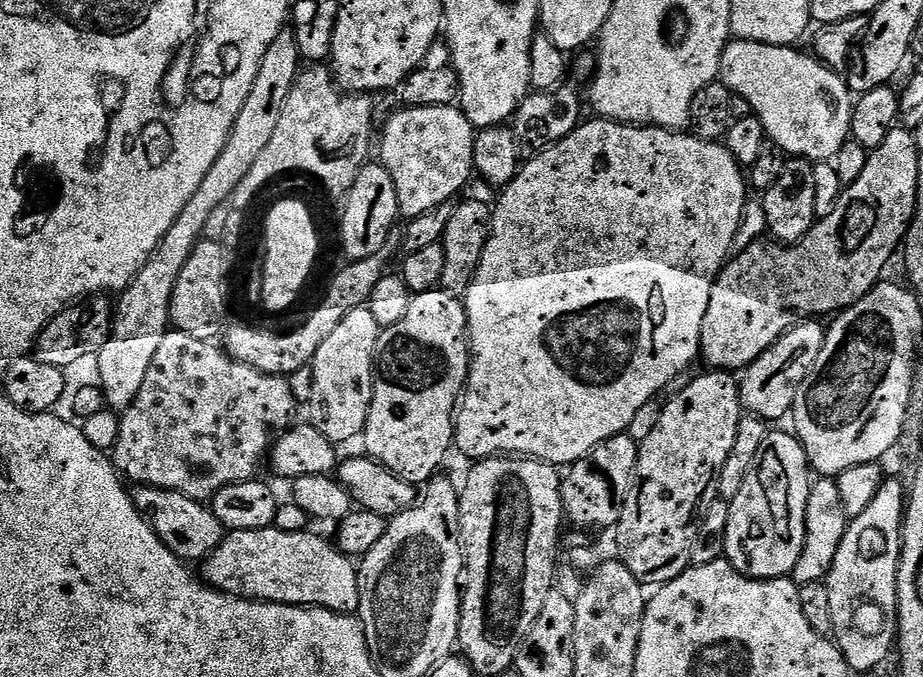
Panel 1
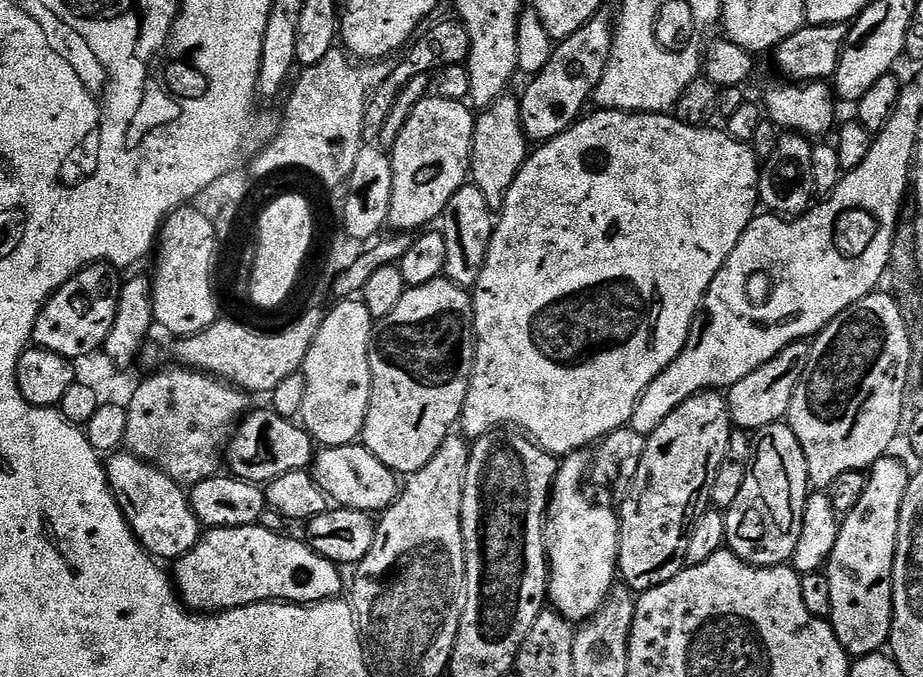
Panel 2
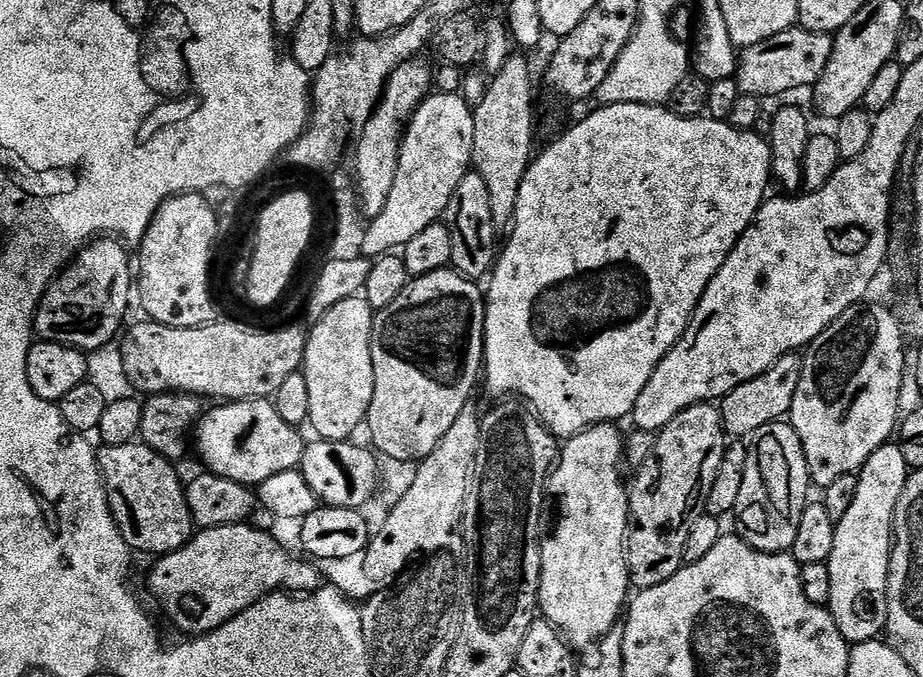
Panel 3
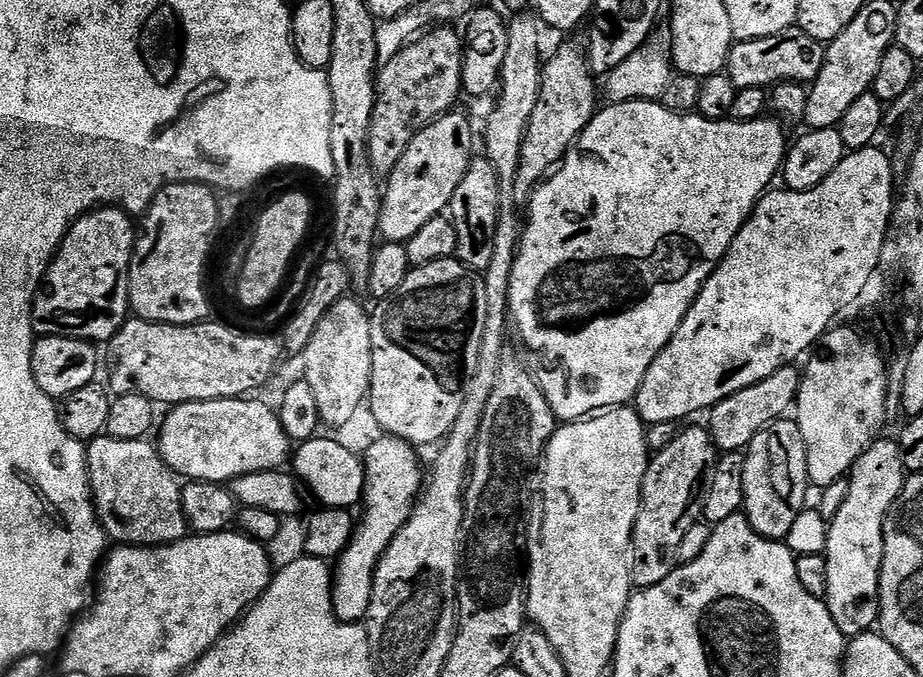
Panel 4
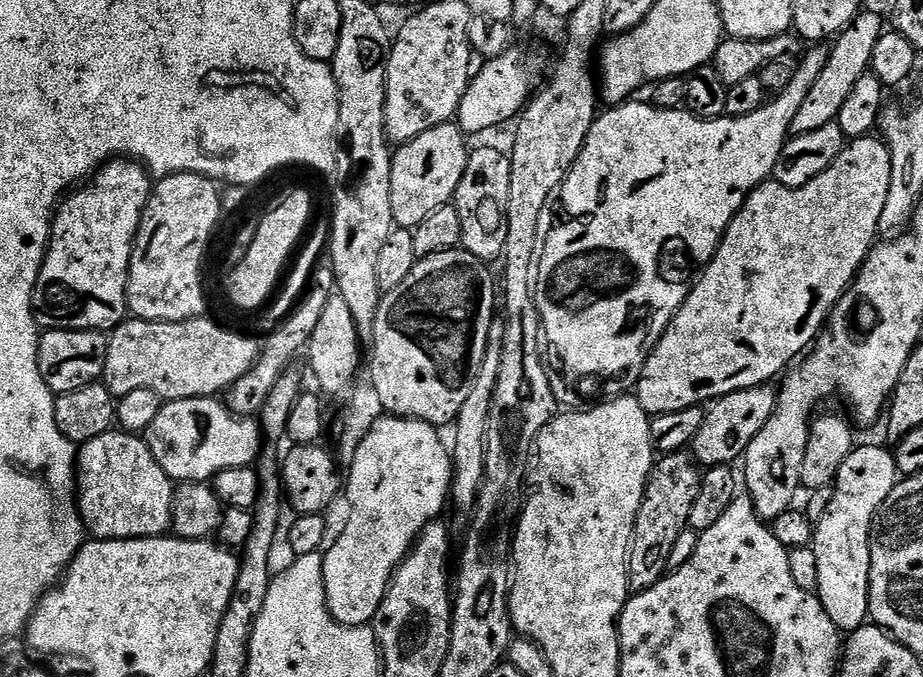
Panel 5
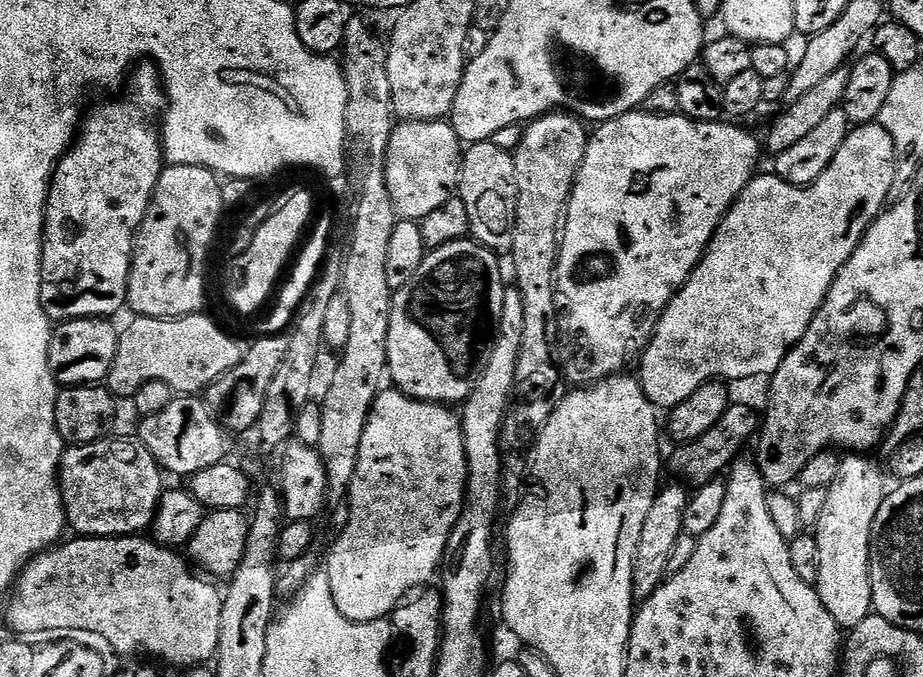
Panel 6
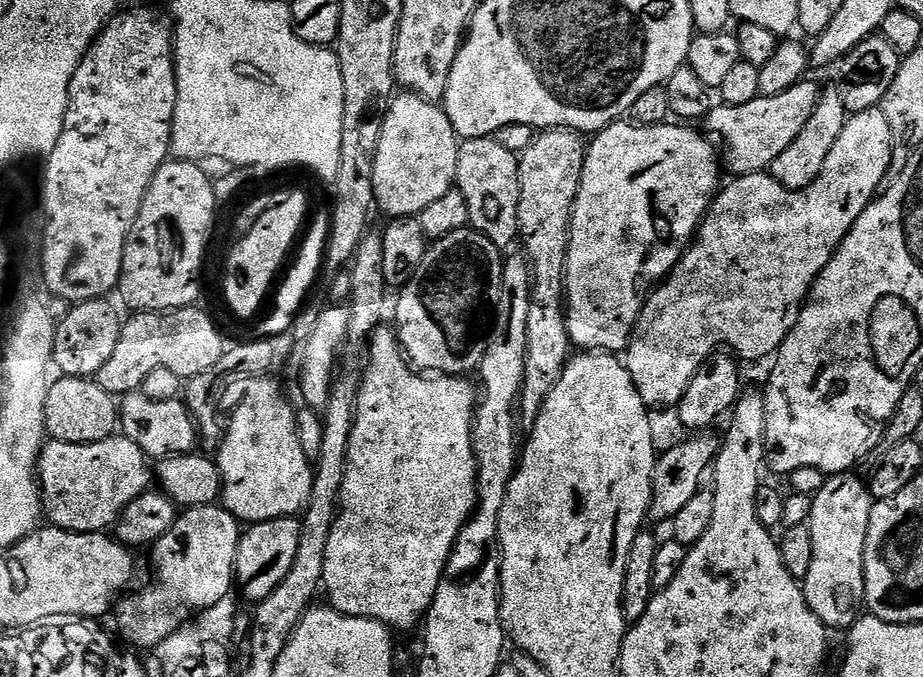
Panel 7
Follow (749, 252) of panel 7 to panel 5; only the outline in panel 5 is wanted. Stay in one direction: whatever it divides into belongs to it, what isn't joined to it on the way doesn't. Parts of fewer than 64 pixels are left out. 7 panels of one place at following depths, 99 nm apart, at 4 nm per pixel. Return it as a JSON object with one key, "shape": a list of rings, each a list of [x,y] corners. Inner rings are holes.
{"shape":[[[856,138],[845,143],[844,149],[838,154],[835,162],[806,186],[787,188],[775,182],[765,182],[758,185],[753,192],[749,192],[742,210],[738,210],[738,214],[730,222],[714,258],[709,262],[708,267],[699,273],[686,302],[682,302],[682,306],[674,314],[670,326],[664,331],[662,338],[649,354],[644,367],[644,375],[634,385],[634,395],[641,406],[647,410],[649,417],[655,418],[670,415],[672,412],[684,411],[694,406],[704,406],[731,392],[767,385],[776,375],[779,377],[793,361],[803,357],[811,349],[816,337],[824,331],[824,325],[828,323],[828,317],[831,316],[836,303],[843,298],[844,291],[856,279],[857,272],[860,271],[865,258],[878,240],[882,210],[886,210],[886,198],[890,194],[892,165],[886,162],[885,157],[883,160],[874,149],[868,148],[868,142],[867,139]]]}

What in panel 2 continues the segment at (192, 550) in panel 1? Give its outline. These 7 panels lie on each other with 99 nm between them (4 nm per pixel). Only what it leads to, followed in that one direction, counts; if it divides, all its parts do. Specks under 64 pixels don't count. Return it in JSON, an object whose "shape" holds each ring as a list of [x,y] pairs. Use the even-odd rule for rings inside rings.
{"shape":[[[127,450],[109,455],[106,471],[108,485],[112,488],[126,522],[132,528],[138,543],[150,555],[161,561],[174,562],[198,543],[202,525],[189,504],[189,493],[165,472]]]}

